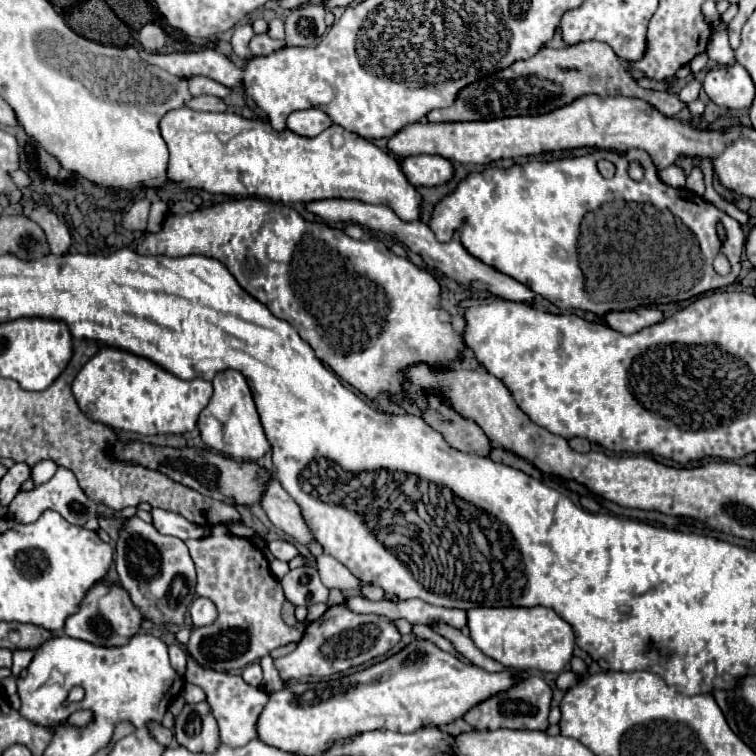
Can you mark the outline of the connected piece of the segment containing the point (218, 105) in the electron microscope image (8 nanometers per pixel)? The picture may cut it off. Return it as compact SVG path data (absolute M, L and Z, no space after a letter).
M199 95L199 97L193 97L191 103L189 103L191 109L195 111L217 111L217 113L223 113L227 111L227 103L219 97L213 97L213 95Z

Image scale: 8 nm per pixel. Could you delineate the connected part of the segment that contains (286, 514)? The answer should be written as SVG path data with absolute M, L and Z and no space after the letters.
M277 479L269 481L269 489L261 499L261 507L275 527L293 537L295 543L309 549L313 555L323 555L323 547L315 541L311 527L307 525L301 507L291 499L291 495L279 485Z

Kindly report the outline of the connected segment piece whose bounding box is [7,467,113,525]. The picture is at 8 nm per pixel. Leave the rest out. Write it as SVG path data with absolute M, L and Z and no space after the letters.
M59 467L57 473L47 483L35 487L33 491L21 491L21 493L17 493L17 497L7 507L7 517L13 519L13 521L17 521L17 523L35 523L41 517L41 513L47 511L47 509L61 513L69 523L75 523L75 525L83 525L83 521L87 517L95 517L97 519L99 515L111 515L113 513L111 509L103 509L103 505L91 503L83 495L83 491L79 489L75 475L71 471L67 471L67 469L63 469L63 467Z

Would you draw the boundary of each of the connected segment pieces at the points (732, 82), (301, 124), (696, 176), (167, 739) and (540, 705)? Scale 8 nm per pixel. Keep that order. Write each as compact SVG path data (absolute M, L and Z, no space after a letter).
M739 63L711 69L703 81L709 99L727 109L747 109L755 99L755 83Z
M305 109L305 111L293 111L287 117L287 129L291 129L297 135L303 137L315 137L321 131L325 131L333 121L329 115L325 115L321 109Z
M695 167L689 178L687 178L686 189L695 195L703 195L705 193L705 183L703 183L703 173L699 167Z
M149 723L149 731L153 733L153 739L155 739L157 743L161 743L161 745L165 745L165 747L171 743L173 731L165 729L163 725L159 725L159 723Z
M531 675L527 681L521 681L517 687L511 691L503 691L483 703L479 707L473 707L467 715L465 721L473 725L475 729L547 729L547 715L549 715L549 705L551 705L551 689L549 685L539 677Z

